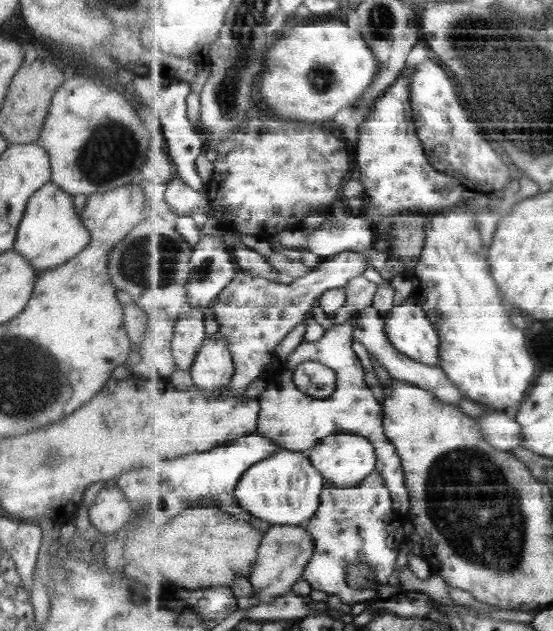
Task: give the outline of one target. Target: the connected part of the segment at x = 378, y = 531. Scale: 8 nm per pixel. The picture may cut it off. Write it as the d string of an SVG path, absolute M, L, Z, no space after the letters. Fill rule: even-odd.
M375 470L359 486L339 488L328 484L321 495L321 507L318 508L312 520L306 523L308 533L314 537L317 551L307 565L303 578L312 584L314 590L325 591L329 595L336 595L349 606L354 603L369 603L378 592L378 589L354 589L347 582L347 567L350 564L368 564L375 571L375 576L381 585L388 585L388 579L396 574L396 559L400 547L408 541L404 535L405 516L394 508L393 495L380 471Z

